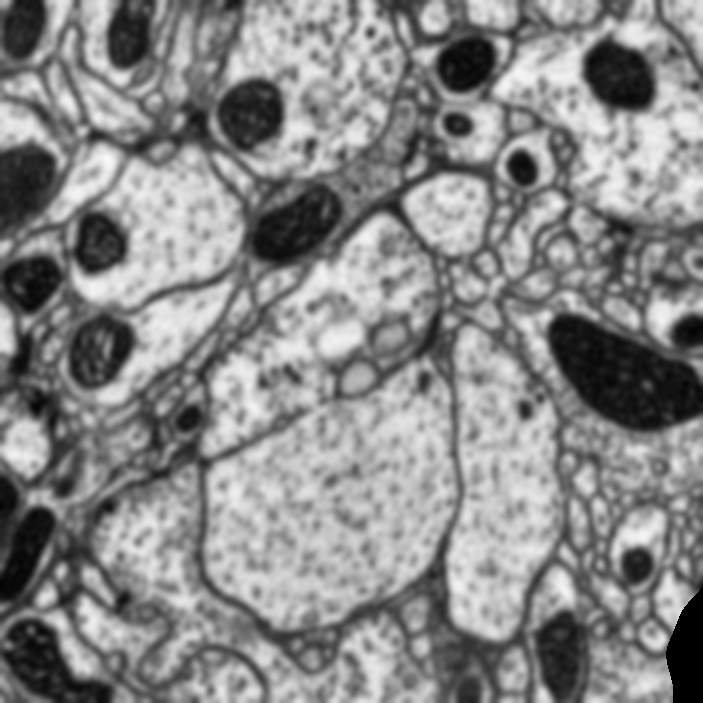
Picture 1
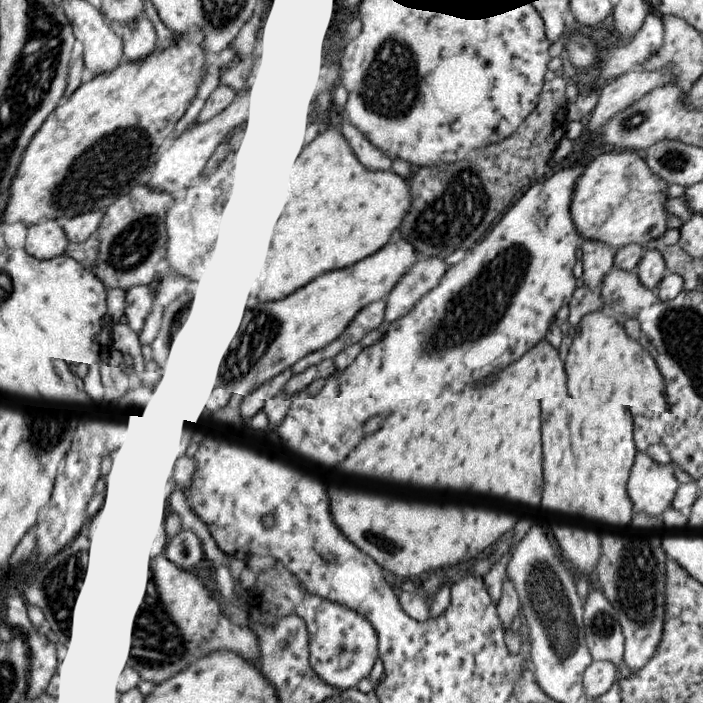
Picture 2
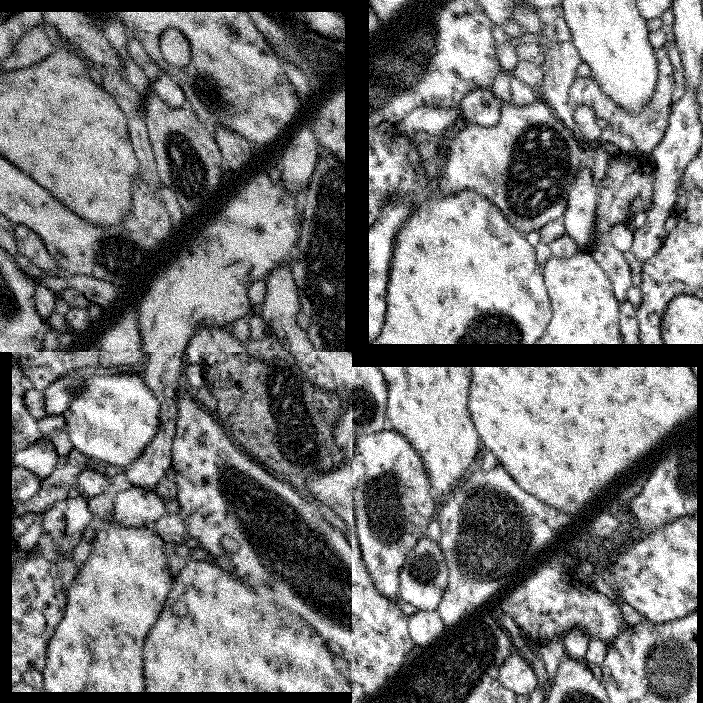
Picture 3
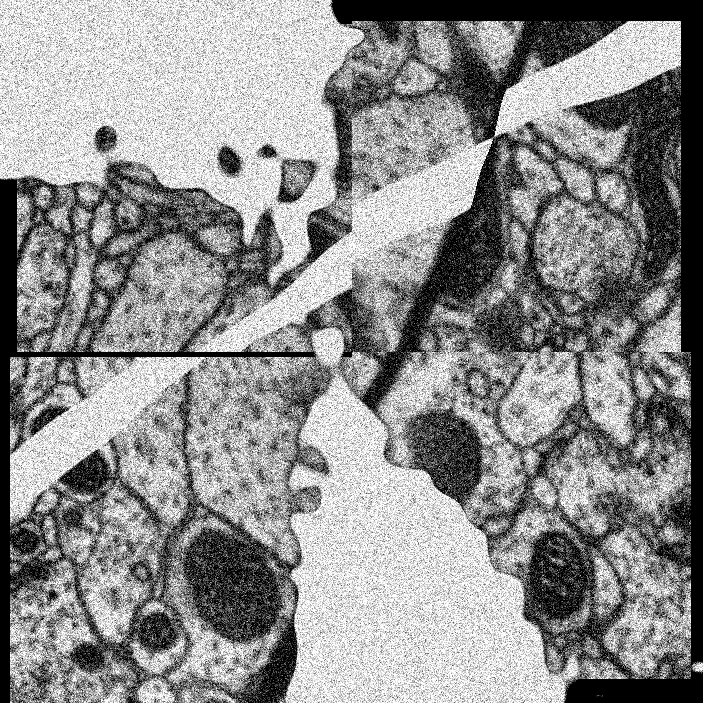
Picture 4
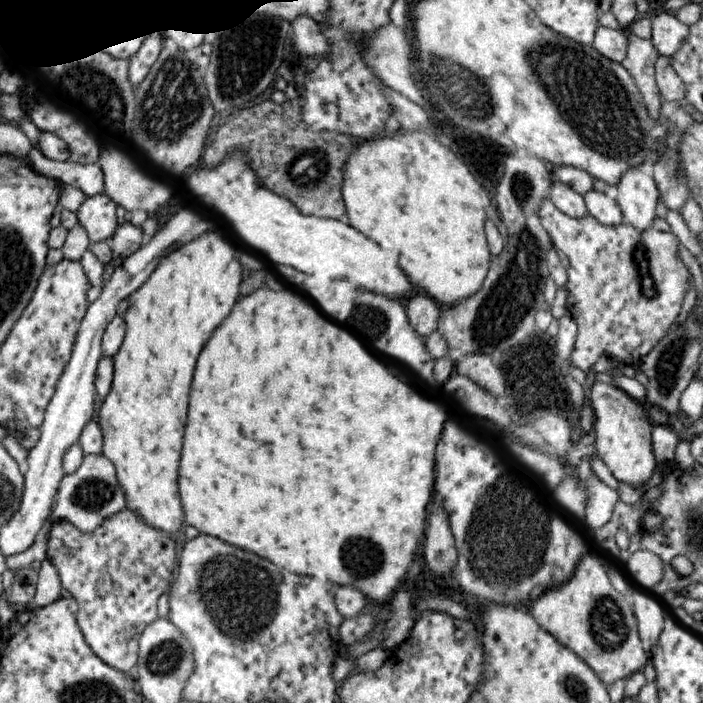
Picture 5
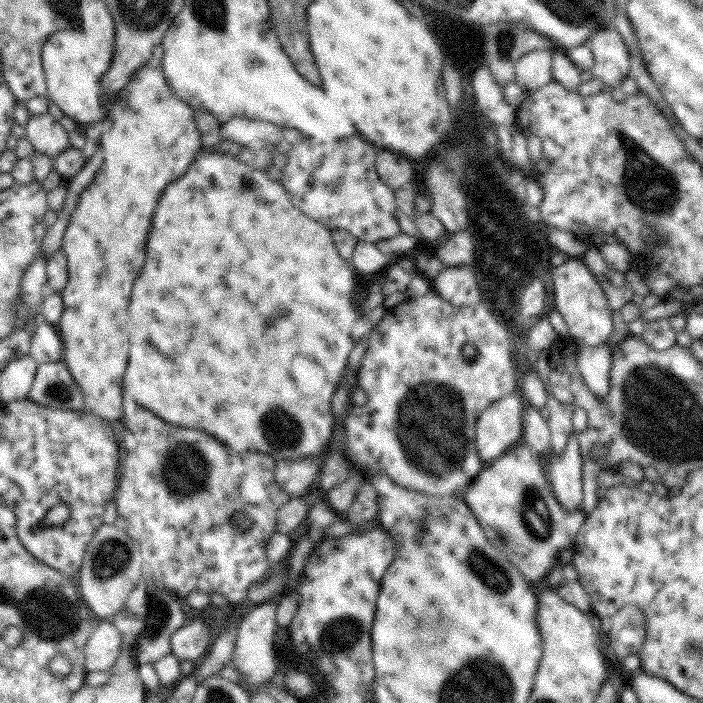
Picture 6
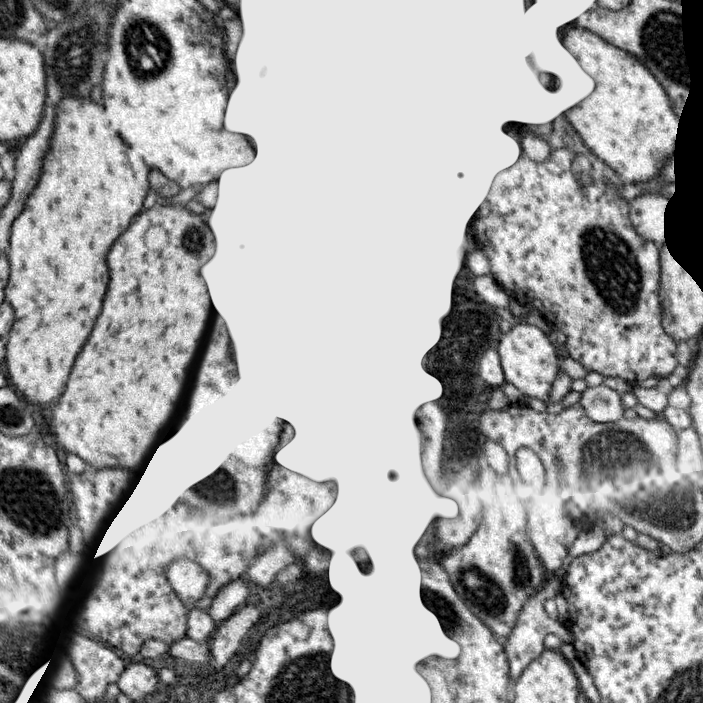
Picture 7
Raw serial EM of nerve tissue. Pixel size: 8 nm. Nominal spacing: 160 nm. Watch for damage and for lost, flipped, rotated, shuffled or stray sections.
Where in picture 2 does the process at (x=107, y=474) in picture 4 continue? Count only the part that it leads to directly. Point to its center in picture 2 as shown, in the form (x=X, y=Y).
(x=652, y=488)

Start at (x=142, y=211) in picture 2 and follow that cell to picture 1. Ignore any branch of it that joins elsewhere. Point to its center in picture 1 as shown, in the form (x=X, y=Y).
(x=35, y=279)

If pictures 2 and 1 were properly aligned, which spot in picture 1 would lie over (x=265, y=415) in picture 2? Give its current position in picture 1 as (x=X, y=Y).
(x=179, y=409)

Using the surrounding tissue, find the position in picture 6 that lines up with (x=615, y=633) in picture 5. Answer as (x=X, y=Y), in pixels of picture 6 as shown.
(x=543, y=537)

